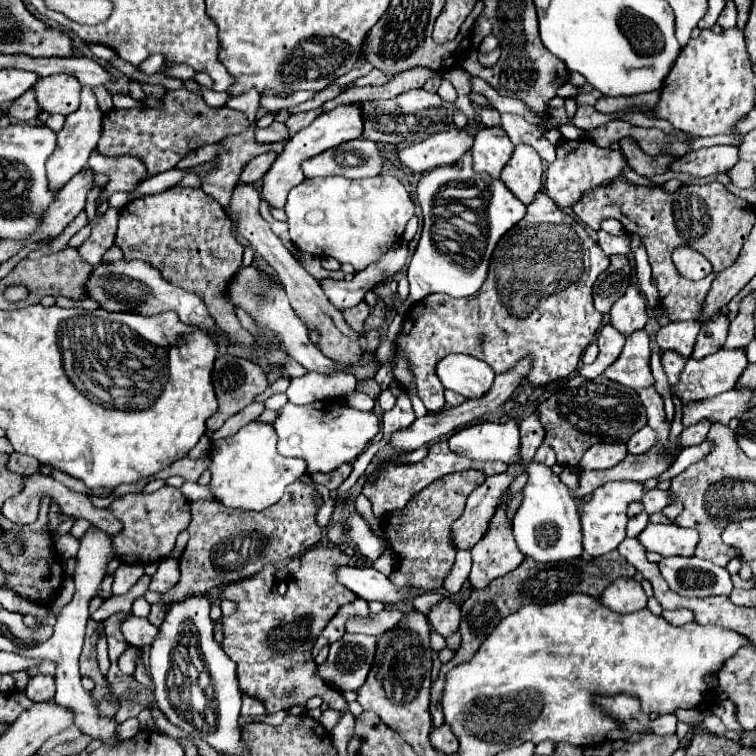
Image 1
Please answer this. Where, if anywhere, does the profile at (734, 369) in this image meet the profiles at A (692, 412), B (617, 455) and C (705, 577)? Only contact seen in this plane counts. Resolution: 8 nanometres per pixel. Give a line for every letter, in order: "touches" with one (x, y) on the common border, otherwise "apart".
A: touches (708, 397)
B: apart
C: apart

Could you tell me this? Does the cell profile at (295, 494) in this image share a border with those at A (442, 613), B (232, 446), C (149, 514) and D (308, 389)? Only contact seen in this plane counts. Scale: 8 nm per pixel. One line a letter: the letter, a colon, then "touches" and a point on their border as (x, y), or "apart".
A: apart
B: touches (256, 511)
C: touches (190, 515)
D: apart

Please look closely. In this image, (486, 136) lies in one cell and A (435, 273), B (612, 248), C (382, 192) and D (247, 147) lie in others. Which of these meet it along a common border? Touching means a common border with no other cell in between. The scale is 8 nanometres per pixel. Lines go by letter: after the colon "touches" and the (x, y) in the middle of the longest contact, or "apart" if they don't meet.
A: touches (485, 172)
B: apart
C: apart
D: apart

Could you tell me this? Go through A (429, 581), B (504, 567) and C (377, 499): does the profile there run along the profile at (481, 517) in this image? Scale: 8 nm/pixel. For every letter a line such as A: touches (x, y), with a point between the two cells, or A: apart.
A: touches (463, 512)
B: touches (489, 524)
C: touches (498, 472)

